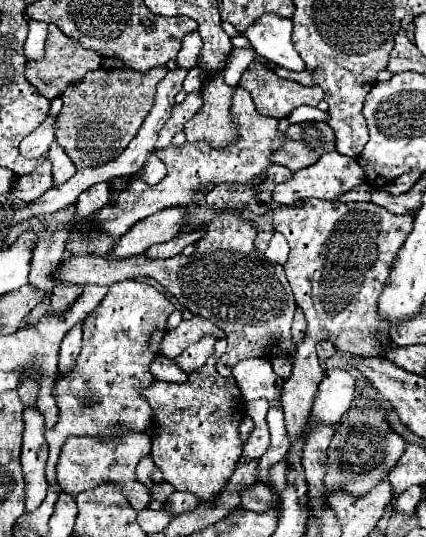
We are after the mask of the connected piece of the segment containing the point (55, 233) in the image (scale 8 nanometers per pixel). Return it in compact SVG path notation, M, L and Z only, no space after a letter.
M71 205L65 211L59 211L55 215L45 217L47 233L39 239L39 243L33 251L31 273L29 273L29 285L43 289L45 297L37 305L37 309L33 309L21 321L21 329L29 327L29 325L35 325L47 311L51 311L51 295L53 295L53 287L55 287L55 273L59 271L61 261L63 261L65 243L69 239L67 223L73 219L73 213L75 213L75 207Z

